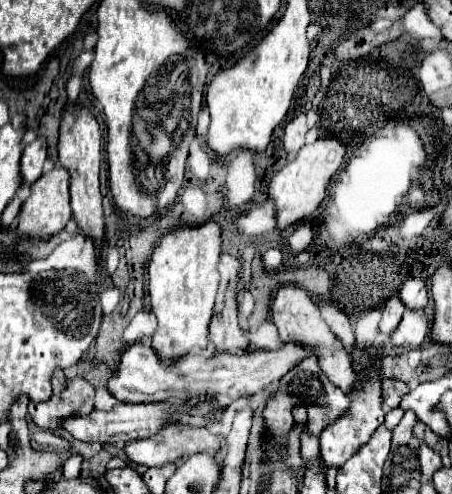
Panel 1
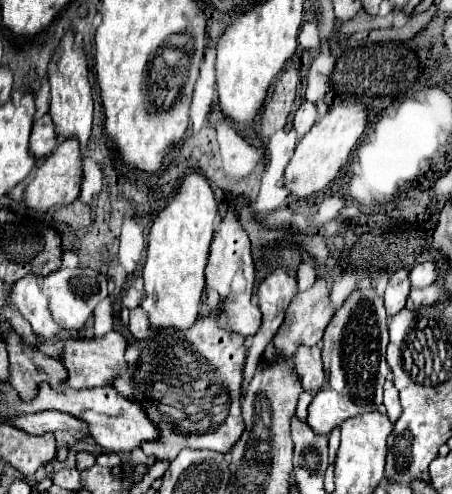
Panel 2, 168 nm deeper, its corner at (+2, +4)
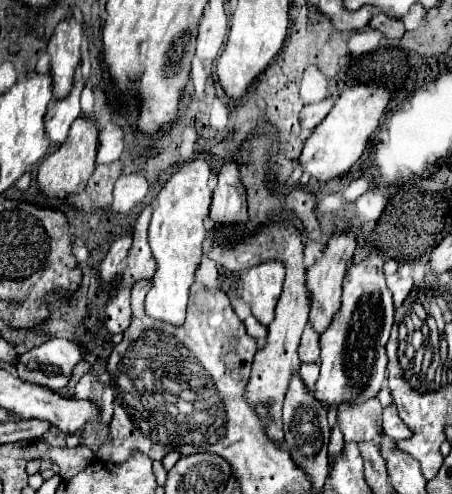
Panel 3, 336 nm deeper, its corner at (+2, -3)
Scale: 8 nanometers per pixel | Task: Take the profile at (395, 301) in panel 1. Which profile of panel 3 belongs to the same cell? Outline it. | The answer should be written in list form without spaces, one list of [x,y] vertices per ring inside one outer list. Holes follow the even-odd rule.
[[[406,262],[402,264],[392,276],[386,278],[388,280],[388,288],[390,292],[394,294],[394,306],[400,306],[406,296],[410,294],[410,288],[412,288],[412,266]]]

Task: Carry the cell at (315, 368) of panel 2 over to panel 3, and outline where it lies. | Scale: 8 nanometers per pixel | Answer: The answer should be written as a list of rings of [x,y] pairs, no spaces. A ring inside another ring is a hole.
[[[308,322],[302,334],[302,342],[298,348],[298,356],[302,362],[318,362],[320,358],[320,344],[318,344],[320,334],[316,334],[316,330],[312,328],[312,324]]]

